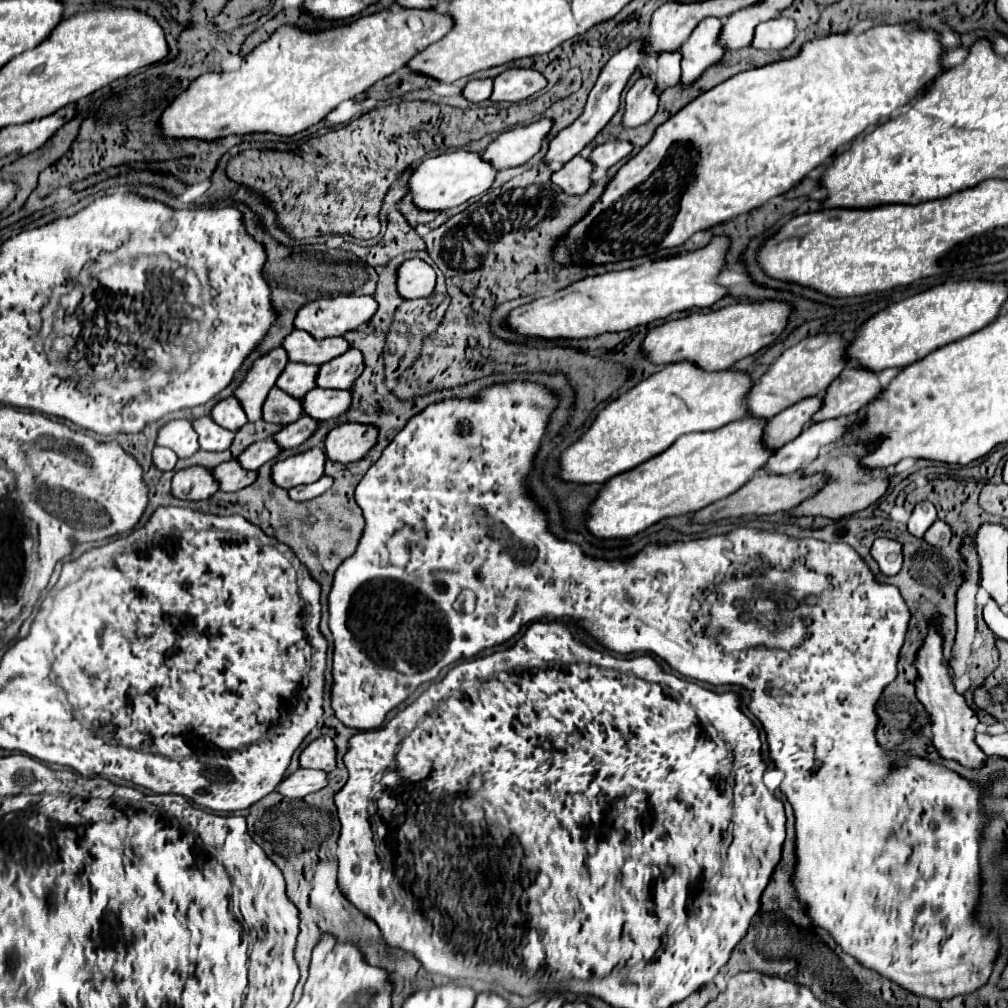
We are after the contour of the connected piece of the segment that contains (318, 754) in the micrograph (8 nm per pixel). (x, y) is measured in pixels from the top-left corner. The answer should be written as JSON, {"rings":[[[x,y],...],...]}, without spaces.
{"rings":[[[324,735],[308,743],[308,747],[300,753],[300,767],[320,769],[320,771],[334,771],[336,769],[336,747],[334,741]]]}

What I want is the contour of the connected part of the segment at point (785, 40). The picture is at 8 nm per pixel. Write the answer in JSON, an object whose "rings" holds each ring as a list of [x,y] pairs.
{"rings":[[[788,17],[758,23],[752,45],[756,49],[784,49],[796,37],[796,23]]]}

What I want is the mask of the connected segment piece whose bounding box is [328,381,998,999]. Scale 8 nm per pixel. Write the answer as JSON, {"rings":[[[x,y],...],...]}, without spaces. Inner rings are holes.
{"rings":[[[518,381],[486,387],[486,389],[480,391],[480,397],[476,401],[452,399],[452,401],[434,403],[434,405],[426,407],[426,411],[422,411],[420,415],[414,415],[406,423],[402,433],[398,433],[392,439],[392,443],[384,449],[382,457],[366,471],[366,475],[362,477],[362,481],[358,483],[356,493],[354,493],[354,499],[364,513],[366,525],[364,525],[364,531],[362,531],[362,537],[358,541],[354,555],[350,555],[350,559],[346,559],[342,563],[342,567],[338,567],[338,571],[334,573],[332,589],[328,593],[328,627],[330,627],[332,643],[334,643],[334,653],[332,653],[332,679],[334,679],[334,683],[330,687],[330,703],[332,703],[336,717],[346,727],[352,727],[352,729],[360,729],[360,731],[378,729],[384,723],[384,717],[388,715],[388,711],[396,709],[408,695],[412,695],[416,691],[416,687],[420,683],[434,681],[444,667],[456,663],[456,661],[470,659],[476,653],[480,653],[482,649],[490,649],[498,643],[504,643],[506,639],[514,637],[520,631],[522,625],[526,625],[534,619],[540,619],[540,617],[556,617],[556,619],[568,617],[576,625],[590,631],[594,635],[594,639],[598,639],[608,649],[622,653],[622,655],[652,653],[652,655],[664,659],[672,669],[676,669],[678,673],[682,673],[684,677],[691,680],[704,681],[704,683],[710,683],[710,685],[742,685],[742,687],[752,691],[750,693],[752,699],[750,699],[748,707],[750,707],[750,713],[756,719],[760,719],[760,723],[762,723],[762,727],[768,735],[770,759],[776,763],[776,769],[780,769],[784,773],[784,781],[782,781],[780,789],[788,797],[788,801],[792,803],[794,815],[796,815],[796,857],[798,857],[798,863],[796,863],[796,873],[794,873],[792,879],[794,879],[794,887],[798,891],[798,897],[806,905],[808,915],[814,919],[814,923],[820,925],[822,929],[826,929],[840,943],[840,947],[848,955],[856,957],[864,967],[878,971],[880,975],[888,977],[890,981],[898,983],[900,987],[908,989],[914,995],[930,997],[930,999],[952,999],[956,995],[972,993],[978,987],[982,987],[992,973],[992,963],[994,963],[996,951],[998,951],[998,935],[994,931],[984,931],[974,921],[974,907],[976,907],[976,901],[978,901],[978,895],[980,895],[980,891],[978,891],[978,887],[980,887],[978,849],[980,849],[980,843],[982,843],[980,829],[982,829],[982,823],[986,819],[978,811],[978,799],[982,797],[982,793],[976,785],[968,783],[966,779],[962,779],[954,771],[948,771],[942,765],[930,763],[930,761],[920,759],[920,757],[906,757],[902,753],[886,755],[882,751],[882,747],[876,743],[878,717],[876,717],[874,705],[878,703],[882,689],[890,681],[896,679],[898,653],[900,653],[900,647],[904,645],[904,635],[906,635],[908,621],[910,621],[910,611],[908,611],[902,595],[898,593],[898,589],[894,585],[876,583],[874,575],[864,565],[860,555],[852,547],[848,547],[846,543],[824,543],[824,541],[818,541],[818,539],[792,539],[792,537],[786,537],[786,535],[780,535],[780,537],[754,535],[754,533],[750,533],[748,527],[740,527],[740,529],[736,529],[728,535],[708,537],[708,539],[698,539],[698,541],[686,541],[686,543],[674,543],[674,545],[648,545],[642,553],[638,553],[632,559],[624,559],[624,561],[622,559],[596,561],[596,559],[586,557],[578,545],[574,545],[570,541],[560,541],[548,531],[546,513],[526,495],[526,489],[524,489],[524,477],[530,471],[534,451],[540,445],[540,439],[542,439],[546,425],[548,425],[548,417],[554,411],[554,407],[556,407],[556,397],[544,385],[518,383]],[[404,527],[410,527],[410,529],[416,529],[416,531],[426,529],[426,537],[420,539],[420,543],[416,547],[412,547],[410,559],[404,567],[394,567],[394,563],[390,561],[388,539]],[[730,555],[748,555],[750,561],[738,563],[738,561],[732,561]],[[758,559],[764,561],[766,569],[789,569],[786,570],[786,573],[771,570],[770,574],[765,576],[764,582],[759,583],[763,589],[769,591],[765,599],[772,600],[776,607],[779,607],[780,594],[784,588],[790,589],[789,594],[793,598],[803,598],[808,595],[799,604],[794,599],[786,601],[788,607],[798,606],[794,610],[782,612],[787,626],[783,629],[774,627],[771,630],[770,634],[774,634],[774,637],[770,636],[768,646],[764,645],[762,641],[762,630],[767,630],[769,634],[770,629],[760,622],[748,622],[747,624],[740,622],[738,611],[733,606],[734,599],[738,596],[747,600],[752,598],[751,593],[755,582],[748,575],[760,575],[760,571],[752,571],[752,567]],[[462,589],[472,589],[476,593],[476,609],[468,615],[454,611],[454,607],[450,607],[450,599],[456,599]],[[726,629],[731,629],[731,632],[724,634]]]}

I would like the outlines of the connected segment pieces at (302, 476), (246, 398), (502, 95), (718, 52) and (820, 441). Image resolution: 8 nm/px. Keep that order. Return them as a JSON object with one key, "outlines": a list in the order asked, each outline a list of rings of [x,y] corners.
{"outlines":[[[[312,447],[304,453],[276,461],[272,465],[270,477],[282,489],[292,489],[302,483],[314,483],[324,475],[324,461],[324,451],[320,447]]],[[[276,347],[270,353],[262,355],[248,369],[248,375],[242,379],[242,383],[234,391],[234,397],[244,407],[248,421],[262,419],[262,403],[264,403],[268,391],[274,387],[280,373],[284,371],[286,363],[288,363],[286,351],[282,347]]],[[[508,69],[494,79],[494,89],[490,99],[494,103],[518,103],[546,87],[546,79],[542,73],[534,69]]],[[[708,17],[692,31],[692,35],[682,43],[682,83],[690,85],[698,79],[708,67],[718,63],[726,49],[718,43],[718,35],[722,31],[722,21],[716,17]]],[[[854,415],[830,419],[830,421],[822,421],[822,423],[806,427],[806,431],[802,431],[802,435],[798,435],[794,441],[782,445],[780,449],[776,449],[772,453],[772,457],[766,461],[762,471],[772,473],[772,475],[796,473],[804,461],[816,459],[824,445],[830,445],[838,437],[842,437],[846,423],[850,419],[854,419]]]]}

